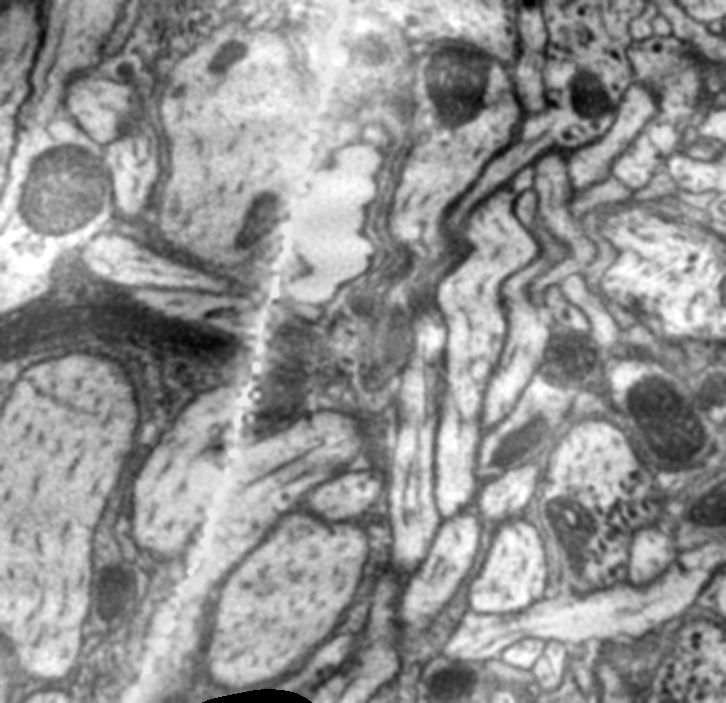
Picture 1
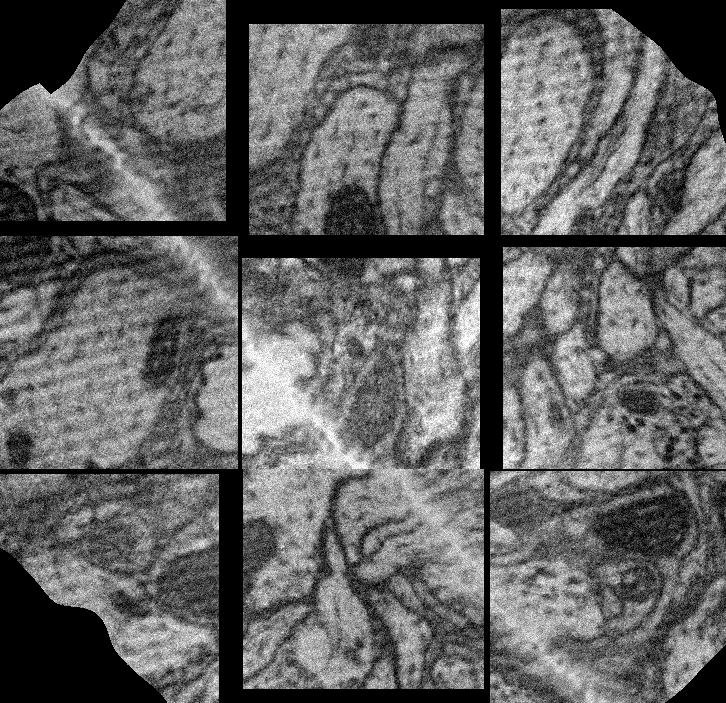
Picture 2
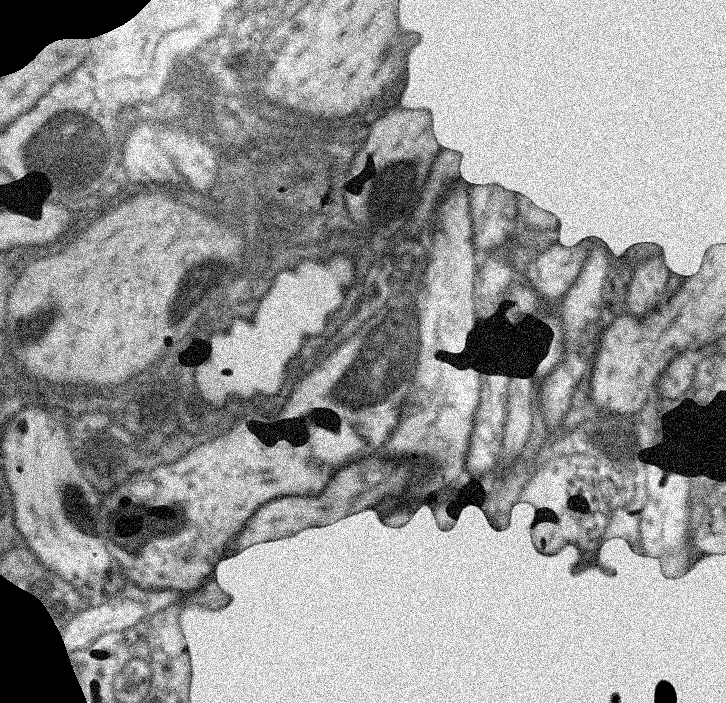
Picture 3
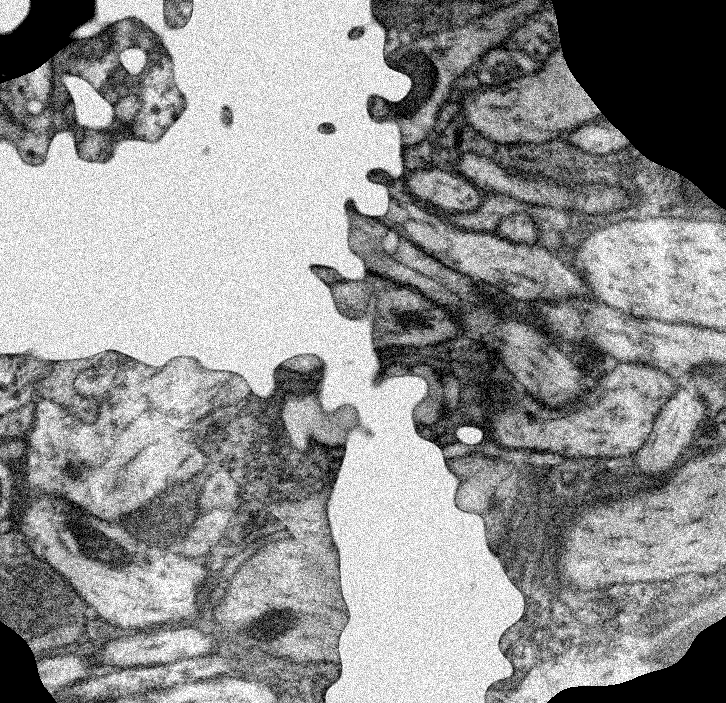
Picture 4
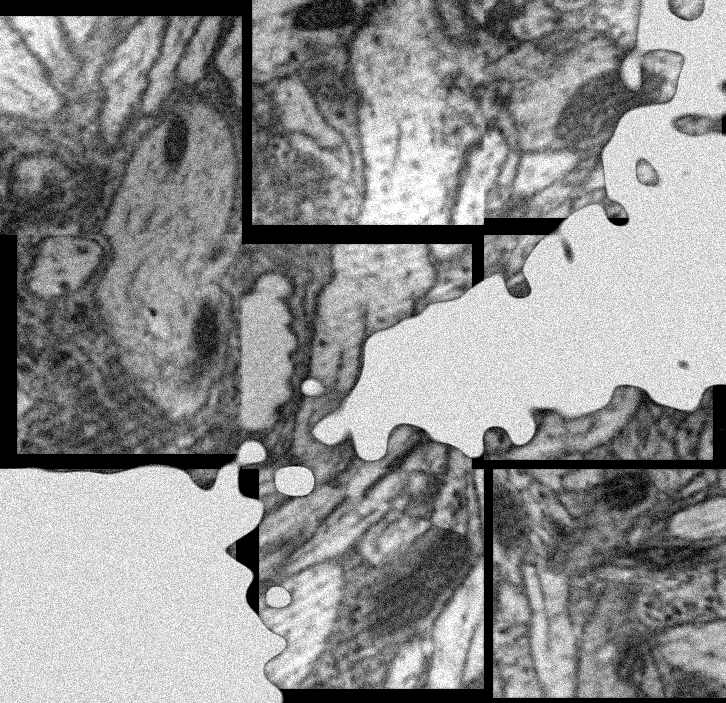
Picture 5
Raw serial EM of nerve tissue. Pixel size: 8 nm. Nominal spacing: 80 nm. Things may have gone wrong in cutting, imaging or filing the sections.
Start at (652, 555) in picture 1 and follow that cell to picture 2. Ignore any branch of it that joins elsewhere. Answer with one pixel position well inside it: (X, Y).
(717, 447)

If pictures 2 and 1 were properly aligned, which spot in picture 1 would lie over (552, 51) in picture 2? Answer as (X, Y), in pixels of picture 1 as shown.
(235, 672)

